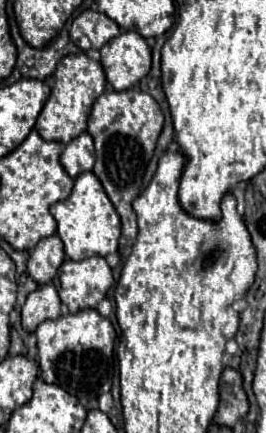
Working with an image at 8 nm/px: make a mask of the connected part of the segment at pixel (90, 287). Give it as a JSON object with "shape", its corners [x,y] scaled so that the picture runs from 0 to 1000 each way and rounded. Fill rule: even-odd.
{"shape":[[[342,591],[297,605],[244,600],[222,619],[222,688],[259,711],[267,725],[365,711],[395,688],[425,633],[395,596]]]}

